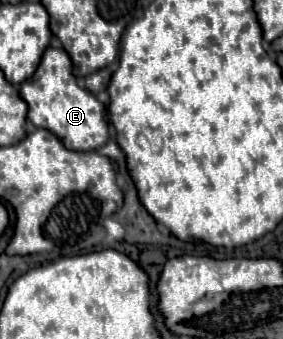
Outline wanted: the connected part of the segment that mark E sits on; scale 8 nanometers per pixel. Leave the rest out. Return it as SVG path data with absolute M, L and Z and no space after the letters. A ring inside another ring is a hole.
M47 48L35 74L19 86L21 98L27 102L27 118L63 140L69 150L97 150L109 138L109 126L105 120L105 106L85 88L77 84L71 72L71 60L63 48Z

